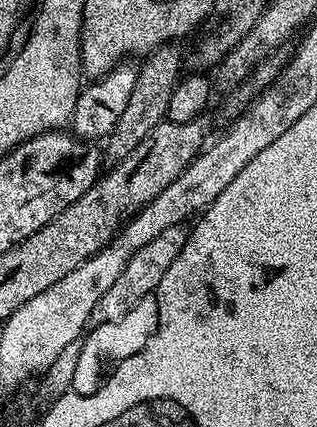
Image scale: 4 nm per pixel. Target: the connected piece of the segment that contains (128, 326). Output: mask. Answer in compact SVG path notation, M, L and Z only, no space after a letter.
M154 293L147 294L137 301L135 306L117 320L103 326L91 328L84 337L84 344L71 380L70 391L77 395L93 395L103 378L103 366L107 360L118 362L129 359L141 351L151 336L157 331L159 324L158 300Z

